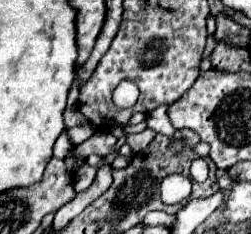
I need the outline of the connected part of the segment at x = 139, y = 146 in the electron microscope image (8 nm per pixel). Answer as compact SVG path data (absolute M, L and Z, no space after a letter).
M146 129L146 131L142 131L142 133L138 133L138 135L128 135L126 137L126 143L132 147L132 151L134 153L140 153L142 149L146 149L148 145L150 145L150 141L154 139L154 131L152 129Z

